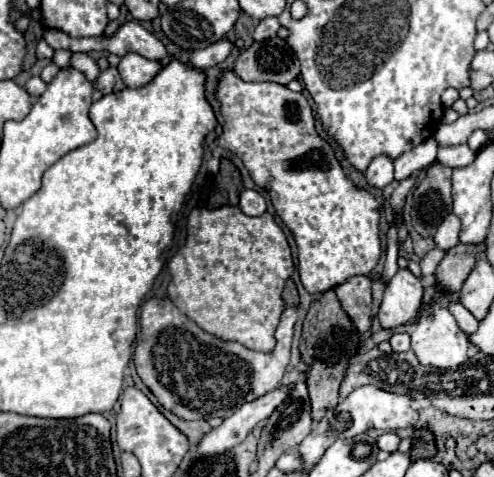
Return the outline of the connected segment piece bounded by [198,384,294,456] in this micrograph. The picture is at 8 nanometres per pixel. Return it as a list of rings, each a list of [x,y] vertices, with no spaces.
[[[294,384],[276,388],[252,402],[246,402],[240,410],[236,410],[230,418],[224,420],[222,426],[214,428],[212,432],[208,432],[204,436],[204,440],[198,446],[200,454],[212,456],[212,454],[222,454],[230,448],[234,448],[236,444],[240,444],[248,432],[252,432],[252,428],[266,420],[282,402],[284,398],[288,398],[288,394],[294,390]]]

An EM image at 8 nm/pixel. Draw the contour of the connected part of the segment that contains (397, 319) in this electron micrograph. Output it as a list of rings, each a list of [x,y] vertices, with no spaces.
[[[400,268],[388,282],[378,310],[382,328],[396,328],[410,322],[422,304],[422,284],[408,268]]]

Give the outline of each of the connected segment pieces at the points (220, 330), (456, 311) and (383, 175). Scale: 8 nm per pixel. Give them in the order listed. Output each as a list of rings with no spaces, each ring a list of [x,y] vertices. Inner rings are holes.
[[[220,206],[216,210],[196,208],[188,216],[188,236],[178,254],[168,262],[172,280],[168,284],[168,296],[176,308],[194,320],[202,330],[222,340],[234,340],[256,352],[270,352],[276,346],[274,332],[280,316],[286,308],[282,290],[286,280],[294,272],[288,240],[274,218],[266,212],[250,218],[238,206]]]
[[[452,300],[450,304],[448,304],[448,310],[454,314],[454,318],[456,318],[456,322],[458,322],[458,326],[462,328],[462,332],[466,332],[466,334],[472,334],[472,332],[476,332],[476,328],[478,328],[478,320],[458,302],[458,300]]]
[[[378,156],[370,162],[366,170],[366,182],[372,188],[386,188],[394,180],[394,164],[386,156]]]

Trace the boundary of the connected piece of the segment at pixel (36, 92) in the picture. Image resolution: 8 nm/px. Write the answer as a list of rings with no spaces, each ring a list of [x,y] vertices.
[[[32,76],[26,84],[26,90],[30,96],[40,96],[46,90],[46,82],[40,76]]]

